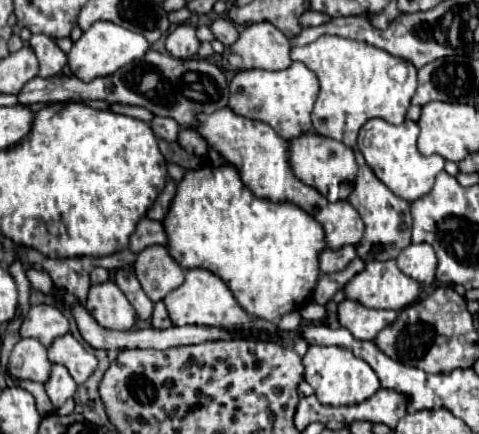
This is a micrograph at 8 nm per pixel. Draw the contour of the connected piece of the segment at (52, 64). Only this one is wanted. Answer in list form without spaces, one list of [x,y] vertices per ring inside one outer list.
[[[32,34],[30,46],[38,56],[40,62],[40,74],[42,78],[50,78],[62,72],[62,68],[68,64],[66,54],[56,46],[56,42],[44,34]]]

